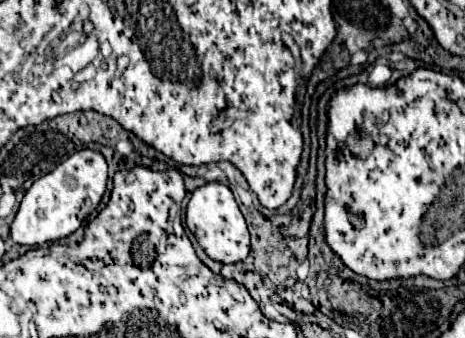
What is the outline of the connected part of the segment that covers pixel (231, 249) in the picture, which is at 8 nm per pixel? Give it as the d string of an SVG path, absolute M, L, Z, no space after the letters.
M206 183L192 193L186 207L186 227L192 231L204 253L218 263L238 263L250 253L250 233L246 229L246 221L232 191L222 183Z

